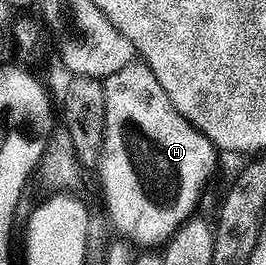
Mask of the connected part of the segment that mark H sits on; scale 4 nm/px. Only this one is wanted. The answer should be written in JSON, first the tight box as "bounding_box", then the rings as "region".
{"bounding_box":[97,61,217,247],"region":[[[133,61],[128,66],[121,68],[119,72],[113,72],[113,76],[102,79],[102,84],[103,136],[99,143],[97,171],[99,170],[99,186],[103,189],[103,204],[107,208],[107,218],[111,221],[112,228],[119,233],[116,235],[122,236],[126,241],[134,244],[136,247],[162,247],[167,239],[173,236],[175,229],[185,219],[192,217],[198,211],[195,209],[198,208],[199,201],[203,198],[203,189],[206,188],[207,181],[210,180],[211,173],[215,170],[215,157],[217,157],[215,145],[197,128],[193,128],[193,124],[189,124],[189,120],[185,120],[185,116],[181,116],[181,112],[177,112],[177,108],[173,108],[173,100],[169,100],[169,96],[165,96],[165,88],[161,88],[161,84],[157,84],[157,76],[153,76],[153,72],[148,66],[144,66],[142,61]]]}

